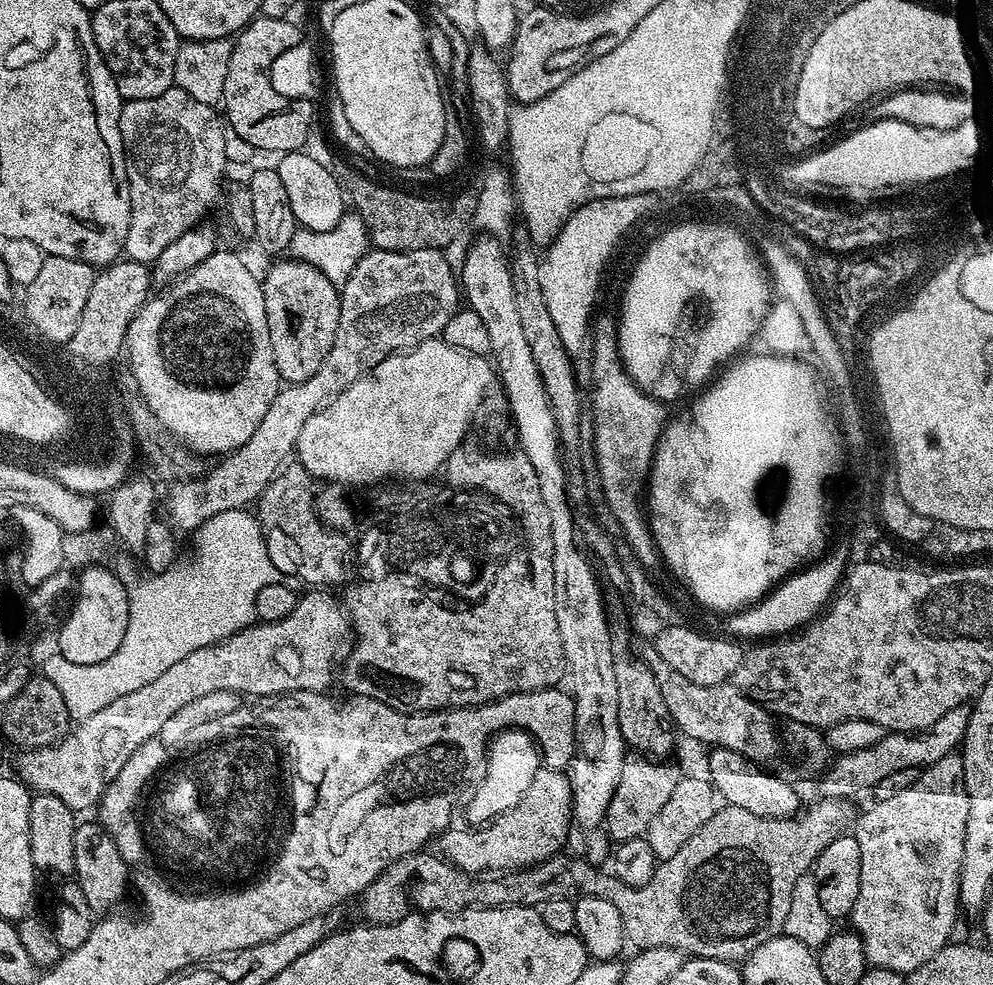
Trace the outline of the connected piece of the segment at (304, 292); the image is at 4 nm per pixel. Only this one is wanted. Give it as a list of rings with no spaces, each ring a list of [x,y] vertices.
[[[280,258],[276,265],[262,276],[264,285],[264,305],[270,326],[270,350],[274,350],[274,366],[278,366],[278,374],[285,385],[306,382],[318,371],[318,366],[330,354],[330,346],[334,346],[334,334],[338,334],[338,318],[340,317],[340,292],[337,285],[322,274],[314,266],[304,260]]]

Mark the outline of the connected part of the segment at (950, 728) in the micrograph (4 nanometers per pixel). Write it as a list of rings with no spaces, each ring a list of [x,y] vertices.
[[[961,706],[954,710],[946,710],[934,726],[923,728],[920,732],[889,732],[874,746],[866,746],[866,750],[839,753],[828,765],[826,771],[819,777],[820,788],[828,798],[853,798],[859,792],[867,793],[875,784],[882,782],[889,774],[898,770],[921,770],[930,767],[938,758],[953,755],[963,745],[966,726],[968,725],[967,707]]]

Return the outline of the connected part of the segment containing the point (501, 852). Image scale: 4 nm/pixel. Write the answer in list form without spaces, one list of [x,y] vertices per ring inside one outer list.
[[[541,770],[516,806],[481,827],[449,827],[439,837],[439,851],[449,864],[455,864],[469,874],[491,874],[507,872],[510,868],[529,868],[531,864],[557,855],[565,847],[573,820],[569,777],[560,770]]]

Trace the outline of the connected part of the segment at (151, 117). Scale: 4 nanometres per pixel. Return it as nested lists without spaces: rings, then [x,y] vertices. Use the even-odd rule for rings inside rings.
[[[175,86],[158,98],[121,103],[120,133],[130,186],[130,226],[123,251],[127,259],[151,265],[174,238],[201,223],[216,199],[221,199],[220,175],[229,167],[225,127],[213,105],[198,102]]]

